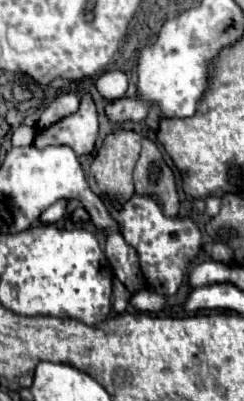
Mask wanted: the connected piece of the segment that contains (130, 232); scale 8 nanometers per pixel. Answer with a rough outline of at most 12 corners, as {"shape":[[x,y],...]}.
{"shape":[[151,197],[105,205],[155,293],[173,295],[197,255],[191,219]]}

